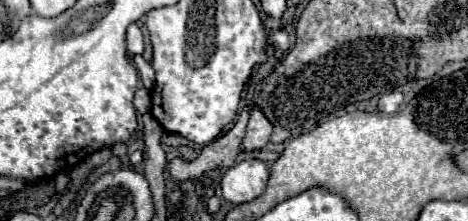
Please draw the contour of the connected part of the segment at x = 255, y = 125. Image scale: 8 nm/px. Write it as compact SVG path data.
M259 108L253 110L249 124L247 124L247 134L241 142L241 150L243 152L253 152L253 150L261 150L267 142L269 142L269 134L271 134L271 124L269 120L261 114Z

